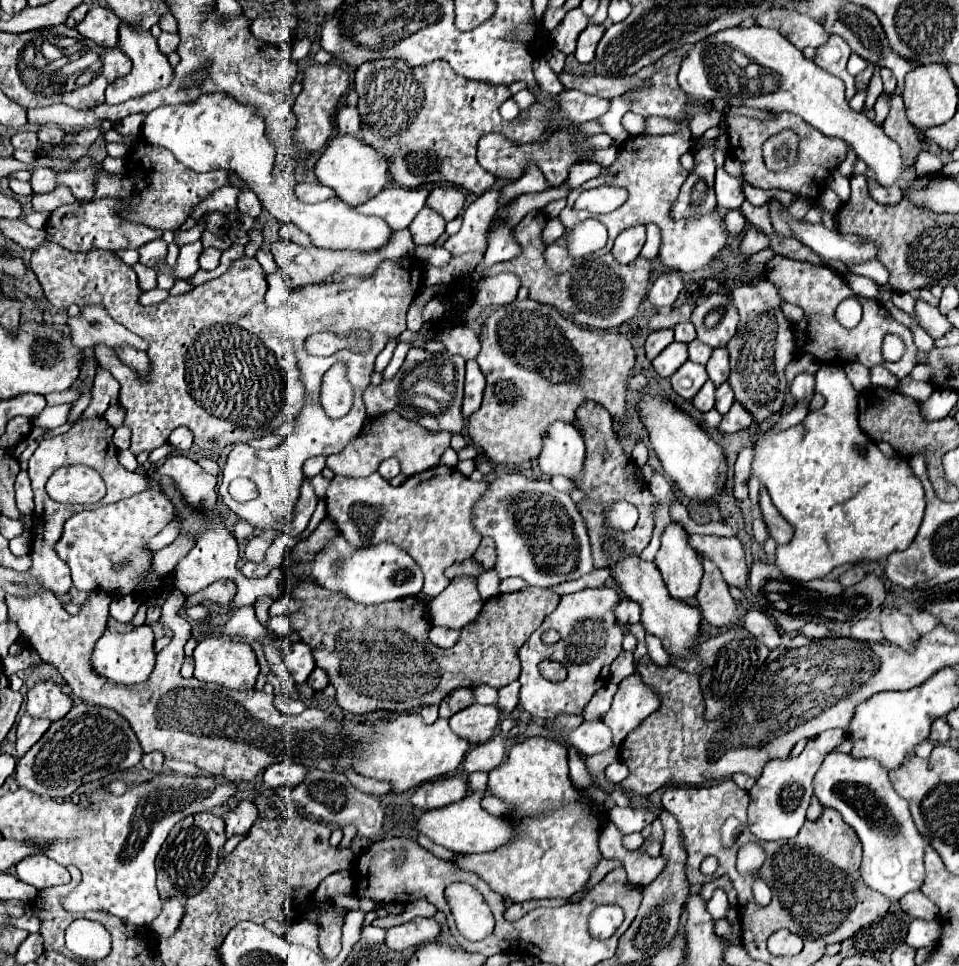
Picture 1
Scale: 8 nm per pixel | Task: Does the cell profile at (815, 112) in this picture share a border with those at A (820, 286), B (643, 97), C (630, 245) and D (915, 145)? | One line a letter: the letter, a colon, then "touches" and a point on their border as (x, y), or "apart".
A: apart
B: touches (679, 84)
C: apart
D: touches (899, 146)

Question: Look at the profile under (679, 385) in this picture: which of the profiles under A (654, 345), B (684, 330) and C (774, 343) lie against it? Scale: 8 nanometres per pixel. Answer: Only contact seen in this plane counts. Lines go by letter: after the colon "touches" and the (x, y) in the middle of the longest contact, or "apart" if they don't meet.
A: apart
B: apart
C: apart

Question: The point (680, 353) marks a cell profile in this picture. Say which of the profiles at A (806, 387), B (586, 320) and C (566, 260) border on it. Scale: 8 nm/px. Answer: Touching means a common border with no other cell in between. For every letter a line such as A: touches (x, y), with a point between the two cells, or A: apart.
A: apart
B: apart
C: apart

